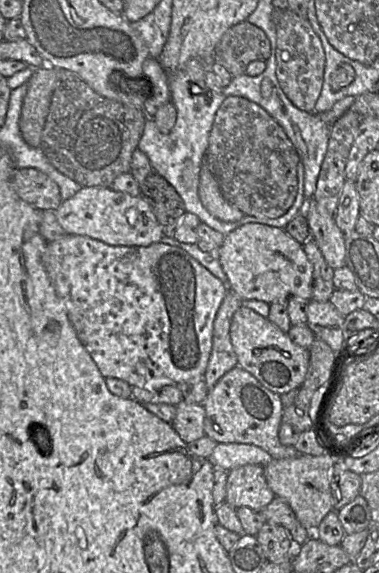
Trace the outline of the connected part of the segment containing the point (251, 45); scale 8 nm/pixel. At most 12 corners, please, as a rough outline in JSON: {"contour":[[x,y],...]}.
{"contour":[[247,21],[228,29],[213,53],[233,78],[265,62],[271,42]]}

